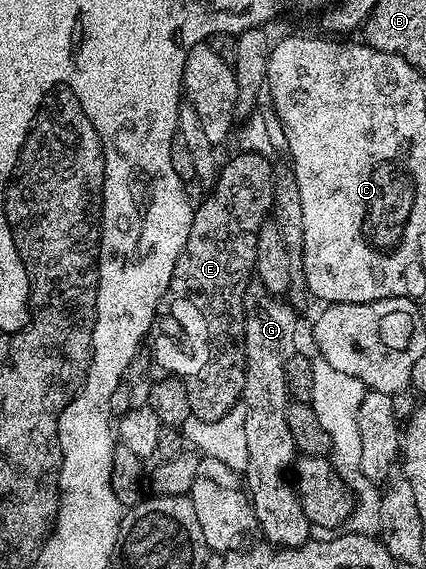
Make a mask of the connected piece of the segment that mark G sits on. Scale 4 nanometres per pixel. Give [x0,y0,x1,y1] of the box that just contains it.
[241,283,312,549]

